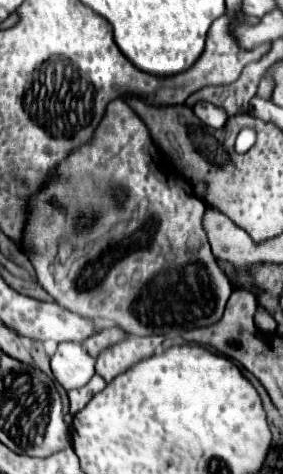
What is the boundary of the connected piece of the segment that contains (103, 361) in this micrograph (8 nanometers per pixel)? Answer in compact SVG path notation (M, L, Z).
M129 337L127 341L113 345L111 349L105 349L95 363L95 371L111 383L121 373L129 371L135 363L143 361L145 357L151 357L161 345L161 337Z

